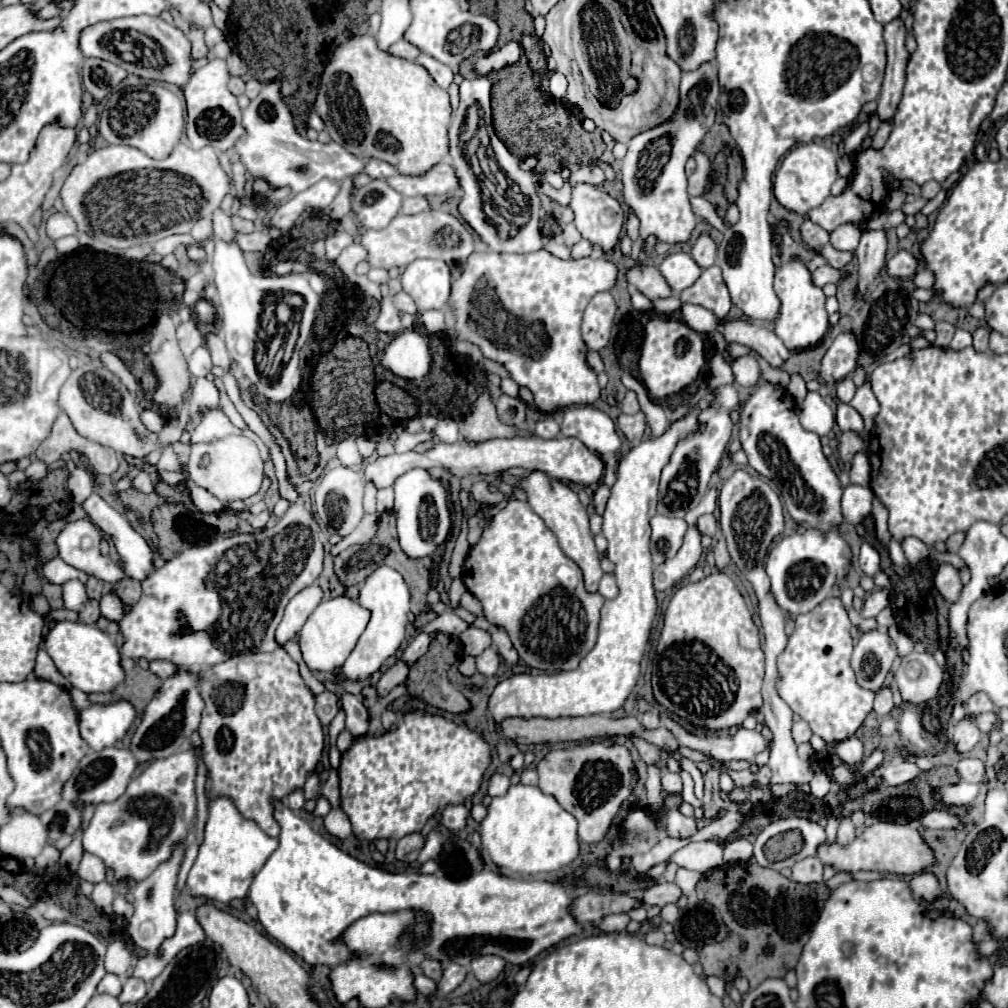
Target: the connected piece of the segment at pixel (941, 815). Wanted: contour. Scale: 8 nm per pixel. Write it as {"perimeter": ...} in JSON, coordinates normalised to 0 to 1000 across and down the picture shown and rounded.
{"perimeter":[[[939,804],[918,805],[912,814],[914,814],[916,820],[927,823],[955,822],[956,820],[951,811]]]}

